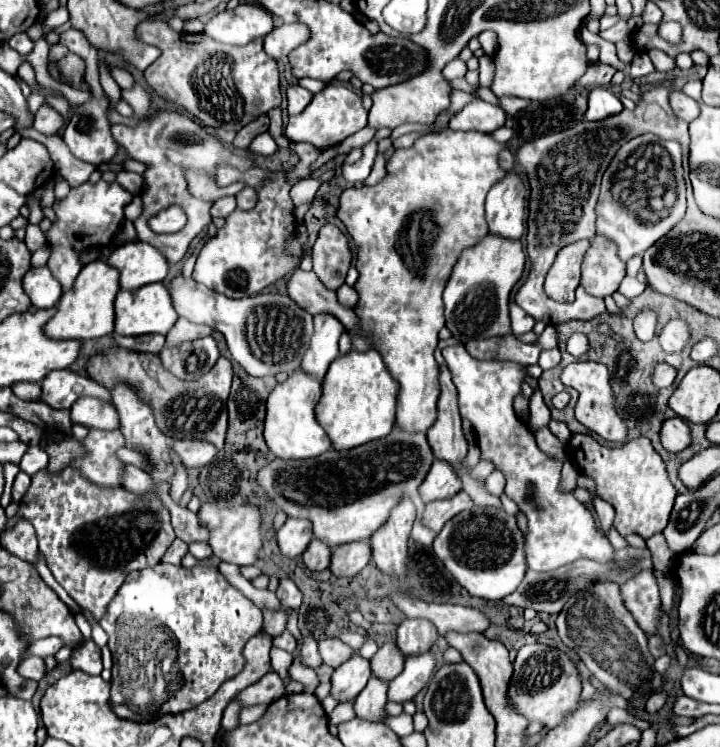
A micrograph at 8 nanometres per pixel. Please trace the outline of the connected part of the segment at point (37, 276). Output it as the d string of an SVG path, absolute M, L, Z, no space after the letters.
M47 266L43 268L31 268L25 276L23 276L23 290L29 296L33 308L53 308L59 298L61 298L61 286L59 282L55 282L53 274L47 270Z

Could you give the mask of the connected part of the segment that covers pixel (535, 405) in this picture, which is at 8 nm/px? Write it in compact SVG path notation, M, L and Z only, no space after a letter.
M535 388L531 398L529 398L529 410L531 410L531 416L529 416L531 430L537 430L539 426L547 426L549 424L551 414L549 414L549 408L545 406L545 402L543 402L543 396L541 396L539 388Z

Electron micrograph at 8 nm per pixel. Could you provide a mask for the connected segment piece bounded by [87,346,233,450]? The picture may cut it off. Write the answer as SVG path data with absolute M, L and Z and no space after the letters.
M109 348L101 354L95 354L87 362L87 374L103 384L107 390L113 390L117 384L125 384L137 392L137 396L147 402L155 414L155 424L171 440L205 440L211 442L217 450L223 448L227 432L227 396L231 390L233 368L227 358L219 358L217 364L203 374L199 380L181 380L173 376L161 364L159 354L143 354L127 348Z

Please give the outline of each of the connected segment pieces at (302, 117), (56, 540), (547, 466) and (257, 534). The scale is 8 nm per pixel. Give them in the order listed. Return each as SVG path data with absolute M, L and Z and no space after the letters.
M329 84L325 90L317 92L311 104L297 116L289 116L285 126L285 136L291 142L309 142L321 150L343 142L347 136L367 126L367 112L361 104L361 96L341 84Z
M69 466L57 476L49 476L45 470L33 476L33 482L19 502L15 518L25 516L31 520L39 550L47 558L47 566L55 580L67 590L67 594L83 608L87 608L97 620L103 616L107 604L121 588L125 576L133 570L143 570L161 562L165 550L175 540L169 510L163 506L157 494L137 496L123 486L95 486L77 468Z
M465 346L443 348L443 358L457 388L459 412L463 418L471 420L477 432L481 460L491 460L495 470L503 472L507 480L505 494L529 520L529 532L525 538L527 566L531 570L545 572L579 558L599 560L601 564L611 562L615 548L607 536L597 530L593 514L587 510L587 506L579 504L573 494L559 492L563 462L545 454L537 446L531 430L515 416L513 398L519 394L521 382L525 380L521 368L515 362L477 360L465 350Z
M203 504L197 512L201 526L209 530L207 544L211 546L213 554L219 556L223 562L231 562L237 566L249 566L257 562L257 552L261 550L261 512L255 506L239 506L239 508L227 508L227 506L213 506Z

